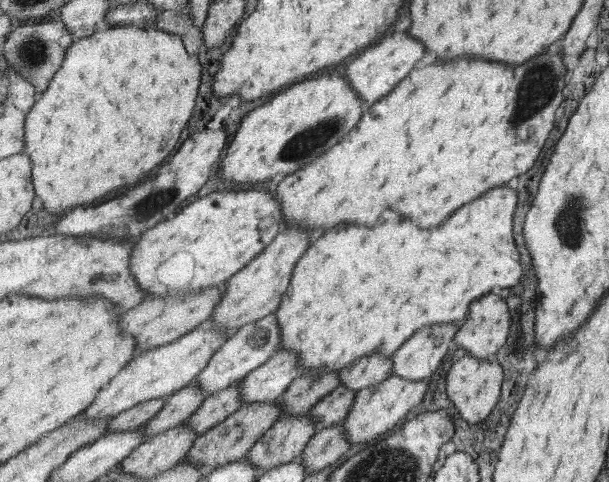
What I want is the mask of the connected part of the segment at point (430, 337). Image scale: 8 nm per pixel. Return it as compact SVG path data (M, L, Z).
M460 324L432 325L416 332L393 356L393 373L406 380L427 380L455 345Z

